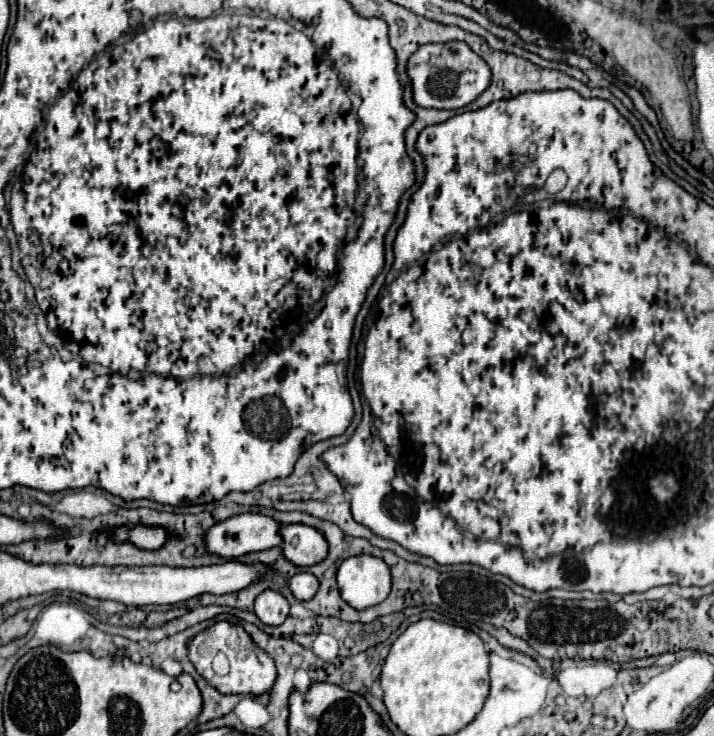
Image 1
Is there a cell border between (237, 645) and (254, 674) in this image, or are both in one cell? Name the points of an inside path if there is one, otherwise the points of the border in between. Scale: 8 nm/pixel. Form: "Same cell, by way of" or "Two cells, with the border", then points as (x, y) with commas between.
Same cell, by way of (252, 656)

